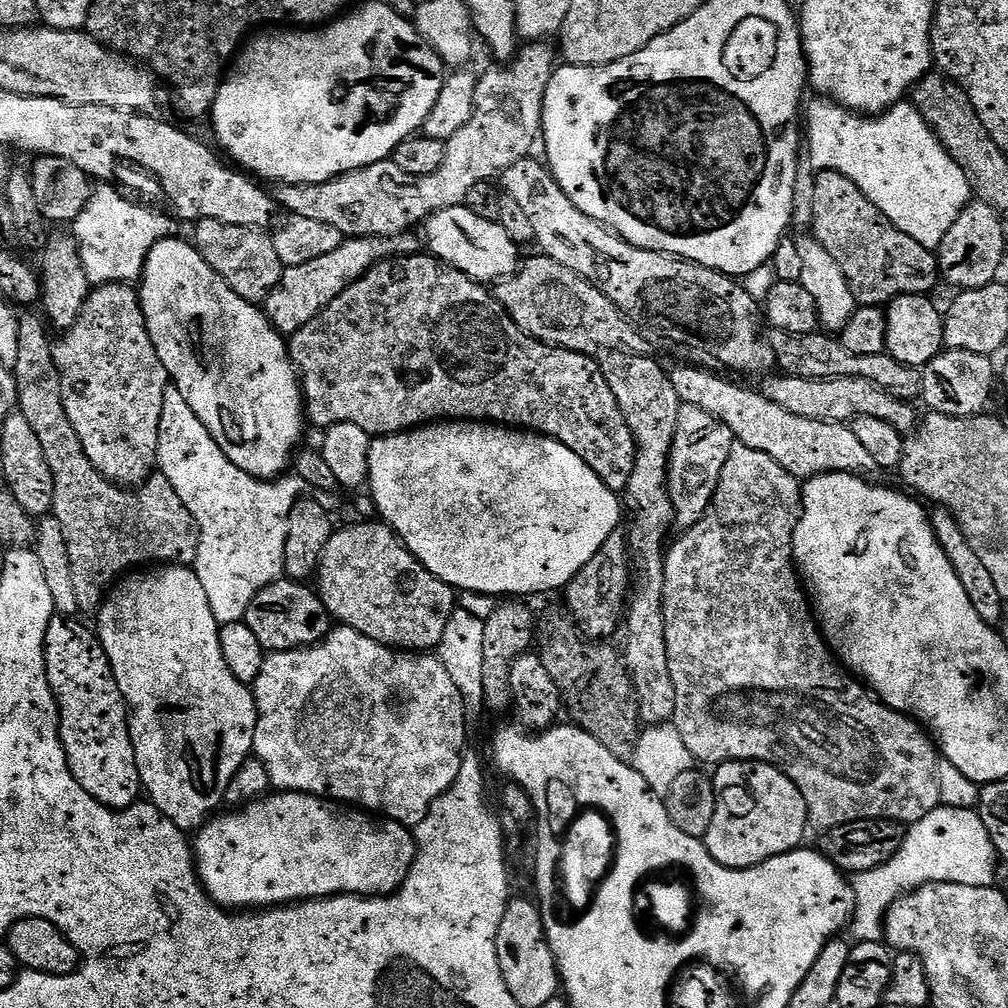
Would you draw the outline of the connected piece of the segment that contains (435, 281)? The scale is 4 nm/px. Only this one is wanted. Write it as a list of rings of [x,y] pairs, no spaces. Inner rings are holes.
[[[417,254],[414,256],[397,256],[383,260],[375,264],[373,268],[358,282],[354,282],[330,306],[326,306],[302,330],[291,333],[290,355],[293,364],[296,365],[300,377],[300,386],[304,394],[304,407],[309,421],[312,420],[320,427],[327,430],[333,424],[350,422],[362,426],[369,436],[379,438],[392,436],[396,432],[407,432],[433,422],[447,420],[479,420],[481,422],[495,422],[501,426],[511,426],[529,432],[535,432],[541,436],[550,436],[560,444],[566,445],[578,458],[582,458],[598,474],[600,481],[611,492],[623,493],[630,482],[630,474],[634,474],[634,462],[636,461],[636,439],[632,436],[630,426],[622,414],[622,410],[607,385],[606,378],[600,369],[599,363],[591,356],[584,356],[580,352],[571,352],[565,348],[555,348],[544,344],[528,336],[510,318],[510,314],[496,301],[495,295],[485,285],[477,280],[472,280],[462,270],[450,267],[442,260],[437,260],[431,254]]]

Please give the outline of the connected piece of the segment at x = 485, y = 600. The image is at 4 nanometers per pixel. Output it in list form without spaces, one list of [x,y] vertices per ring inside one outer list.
[[[460,592],[456,611],[450,622],[446,622],[446,634],[442,634],[442,642],[438,649],[438,659],[450,670],[450,678],[454,678],[454,686],[464,695],[464,703],[468,706],[469,717],[476,718],[479,712],[485,711],[484,687],[482,686],[482,634],[484,622],[494,614],[497,597],[484,596],[481,592]]]

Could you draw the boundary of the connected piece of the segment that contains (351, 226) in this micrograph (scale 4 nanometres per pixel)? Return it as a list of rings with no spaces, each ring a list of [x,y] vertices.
[[[528,42],[528,43],[525,43],[523,47],[519,49],[519,51],[517,51],[516,55],[512,57],[510,62],[505,63],[503,66],[496,66],[496,67],[500,67],[500,68],[492,68],[489,70],[489,72],[483,73],[481,71],[479,73],[479,76],[476,82],[476,90],[474,94],[474,114],[470,118],[470,122],[466,122],[466,126],[462,126],[462,130],[458,130],[458,134],[454,134],[446,142],[446,162],[442,162],[441,168],[439,168],[439,170],[434,170],[434,174],[426,174],[425,176],[415,176],[414,174],[406,174],[406,170],[398,170],[398,166],[396,165],[396,163],[394,163],[392,159],[389,158],[387,160],[383,160],[382,162],[374,162],[370,166],[366,166],[362,170],[354,170],[353,172],[347,172],[347,174],[345,174],[344,176],[339,176],[338,178],[334,178],[330,182],[322,182],[321,184],[282,184],[282,185],[279,185],[279,187],[277,187],[274,192],[274,199],[277,205],[279,205],[279,207],[283,209],[283,211],[285,208],[285,210],[288,211],[288,214],[291,214],[292,216],[301,216],[302,218],[314,218],[314,222],[326,222],[326,226],[335,226],[337,230],[339,230],[339,232],[341,232],[341,234],[344,235],[344,237],[351,238],[354,236],[401,236],[401,234],[403,234],[404,232],[412,232],[413,229],[415,229],[414,227],[415,224],[416,224],[416,227],[423,225],[424,221],[427,220],[429,216],[433,216],[434,213],[441,212],[442,210],[446,210],[447,208],[453,208],[454,206],[458,206],[459,204],[463,204],[464,199],[466,198],[466,194],[470,194],[470,189],[473,186],[478,186],[479,184],[487,184],[489,182],[495,181],[497,178],[503,177],[504,172],[506,170],[510,170],[510,166],[514,166],[514,162],[522,162],[523,160],[527,160],[529,159],[529,157],[533,155],[533,153],[535,153],[535,152],[532,152],[535,150],[535,148],[537,151],[538,141],[541,139],[542,129],[544,127],[544,95],[546,94],[546,86],[550,86],[550,78],[553,76],[553,74],[555,74],[558,67],[558,52],[557,52],[557,49],[553,47],[551,43]]]

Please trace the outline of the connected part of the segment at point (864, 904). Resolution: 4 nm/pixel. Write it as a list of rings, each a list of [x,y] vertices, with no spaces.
[[[938,807],[905,831],[904,842],[889,862],[874,870],[855,873],[851,879],[855,910],[848,934],[855,942],[882,942],[888,908],[901,896],[926,884],[993,887],[996,881],[996,851],[976,808]]]

